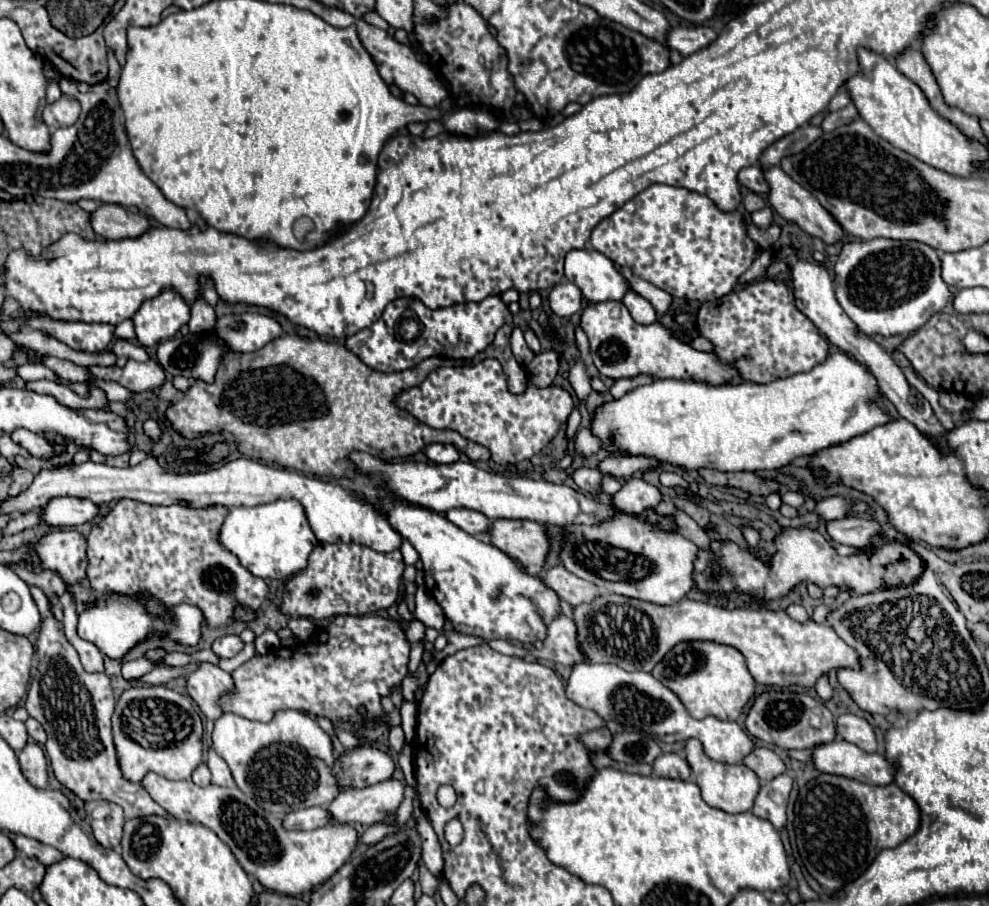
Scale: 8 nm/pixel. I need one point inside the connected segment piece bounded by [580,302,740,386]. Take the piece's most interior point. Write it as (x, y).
(620, 348)

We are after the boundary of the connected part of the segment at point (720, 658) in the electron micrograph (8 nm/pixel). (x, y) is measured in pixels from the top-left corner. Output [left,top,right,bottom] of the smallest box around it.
[652,642,754,720]

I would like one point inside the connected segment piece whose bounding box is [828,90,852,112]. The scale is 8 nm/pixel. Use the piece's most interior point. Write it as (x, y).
(843, 99)

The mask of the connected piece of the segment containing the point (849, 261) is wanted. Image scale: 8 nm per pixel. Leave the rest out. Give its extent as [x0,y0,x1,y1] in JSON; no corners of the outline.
[834,238,952,336]

